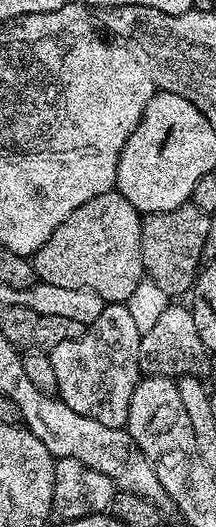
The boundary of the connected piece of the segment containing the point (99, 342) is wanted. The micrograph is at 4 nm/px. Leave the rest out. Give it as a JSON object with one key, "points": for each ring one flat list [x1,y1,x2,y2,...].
{"points":[[105,304,102,315,87,327,82,339,66,339,66,343,58,343,58,347,49,350,57,380,56,393,70,411,78,411,78,415,86,415,86,419,98,419,98,423,106,427,125,428,131,396,142,378,141,333,127,304]]}

